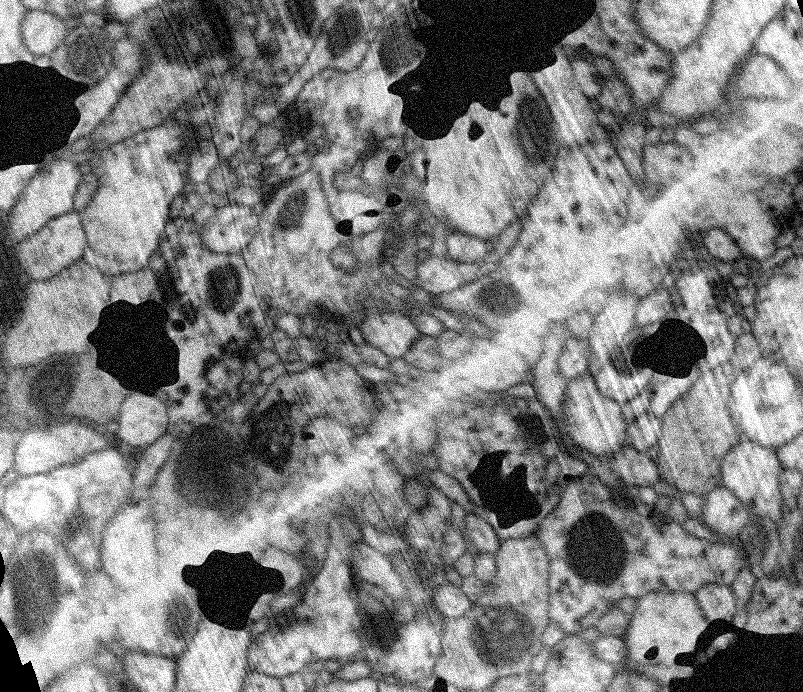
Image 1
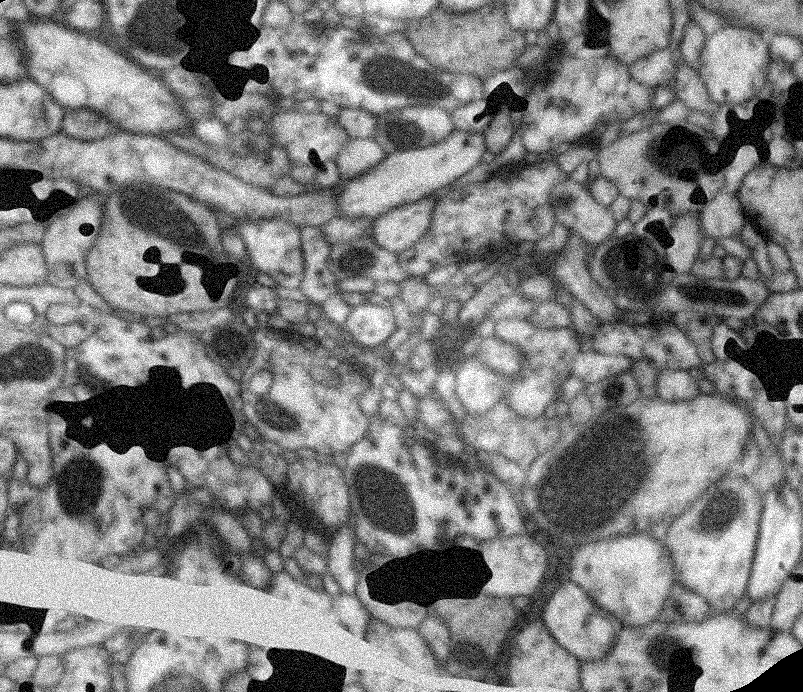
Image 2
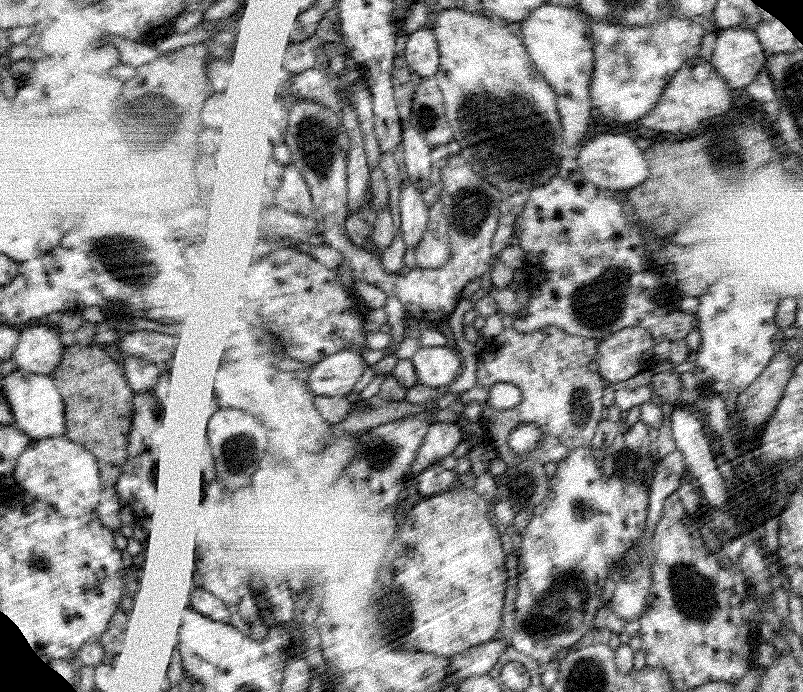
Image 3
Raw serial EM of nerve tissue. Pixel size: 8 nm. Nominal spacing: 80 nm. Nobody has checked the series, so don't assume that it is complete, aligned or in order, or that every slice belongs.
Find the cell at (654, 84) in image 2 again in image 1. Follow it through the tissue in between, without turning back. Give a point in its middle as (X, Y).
(612, 623)

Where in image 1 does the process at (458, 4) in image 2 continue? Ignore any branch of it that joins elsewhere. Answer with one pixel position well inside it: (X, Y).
(751, 470)

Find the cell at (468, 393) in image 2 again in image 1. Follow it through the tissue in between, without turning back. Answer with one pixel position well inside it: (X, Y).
(324, 433)

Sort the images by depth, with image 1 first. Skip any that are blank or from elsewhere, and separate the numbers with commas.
1, 3, 2

